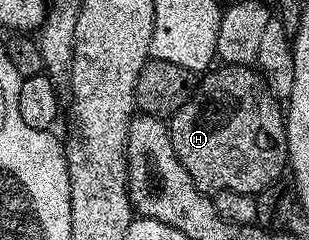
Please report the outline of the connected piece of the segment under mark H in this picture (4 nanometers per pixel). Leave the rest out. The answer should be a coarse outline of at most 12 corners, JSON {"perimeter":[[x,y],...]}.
{"perimeter":[[253,66],[203,74],[169,117],[196,189],[257,196],[288,167]]}

